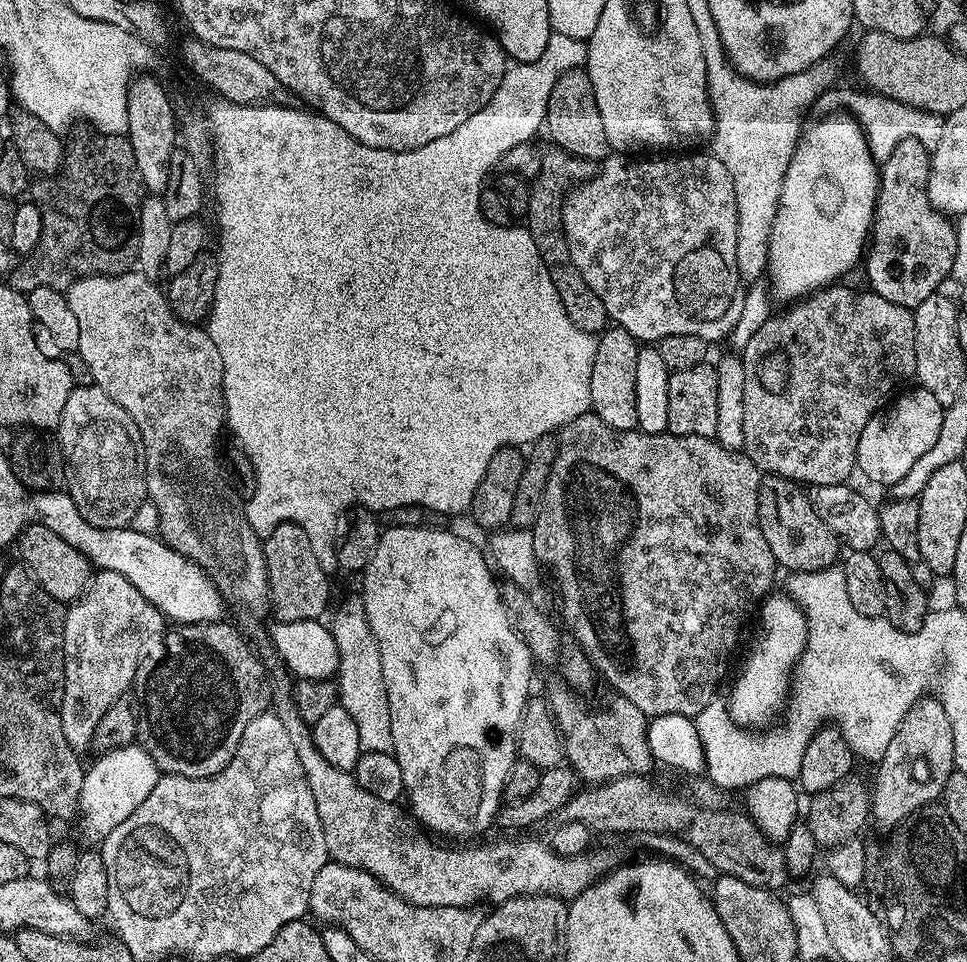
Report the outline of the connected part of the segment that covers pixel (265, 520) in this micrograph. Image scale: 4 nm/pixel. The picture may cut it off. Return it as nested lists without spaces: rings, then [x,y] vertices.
[[[553,32],[546,50],[542,50],[542,58],[525,64],[509,63],[504,69],[502,82],[496,93],[490,98],[490,102],[486,102],[486,106],[482,106],[482,110],[470,114],[470,118],[466,118],[466,122],[462,122],[462,126],[458,126],[458,130],[450,130],[450,134],[446,134],[442,138],[434,138],[434,142],[430,142],[426,146],[405,152],[378,150],[374,146],[366,146],[350,134],[346,134],[346,130],[342,130],[342,126],[330,122],[324,116],[309,114],[307,111],[304,113],[292,108],[293,106],[273,103],[235,104],[229,100],[217,99],[216,105],[206,112],[214,149],[214,161],[216,160],[216,222],[220,226],[218,286],[214,290],[212,312],[208,315],[206,330],[210,334],[210,338],[214,338],[214,346],[218,346],[218,354],[222,354],[224,418],[227,431],[229,433],[232,431],[233,438],[240,443],[239,451],[248,457],[248,462],[254,473],[256,493],[250,496],[247,504],[252,508],[252,518],[248,524],[251,527],[256,524],[253,529],[257,536],[261,538],[267,536],[279,524],[296,524],[302,530],[306,530],[307,537],[310,538],[310,546],[314,546],[314,550],[318,552],[318,562],[322,566],[322,570],[329,574],[335,573],[334,570],[337,571],[338,568],[336,563],[338,525],[349,510],[359,506],[371,508],[373,512],[382,514],[386,510],[394,510],[398,506],[422,506],[435,512],[443,512],[448,518],[458,515],[459,512],[467,513],[471,509],[472,499],[478,490],[478,482],[482,482],[482,474],[486,474],[486,466],[490,466],[490,458],[494,458],[494,454],[498,454],[498,450],[531,445],[533,440],[553,435],[571,420],[586,414],[591,409],[590,370],[594,370],[597,337],[591,332],[574,326],[574,322],[570,322],[570,314],[566,314],[566,306],[562,306],[562,298],[558,298],[558,290],[554,290],[554,278],[550,278],[550,274],[546,270],[546,262],[542,262],[542,254],[538,254],[538,246],[534,246],[534,238],[529,234],[527,227],[516,228],[517,226],[507,224],[495,224],[487,220],[483,212],[480,211],[480,192],[486,187],[487,180],[484,179],[487,178],[488,171],[495,164],[497,167],[503,161],[506,150],[537,139],[536,131],[539,128],[541,131],[545,127],[548,118],[550,90],[554,90],[554,82],[558,82],[558,78],[564,72],[587,65],[587,63],[588,45],[585,41],[578,38],[566,38],[566,34]]]

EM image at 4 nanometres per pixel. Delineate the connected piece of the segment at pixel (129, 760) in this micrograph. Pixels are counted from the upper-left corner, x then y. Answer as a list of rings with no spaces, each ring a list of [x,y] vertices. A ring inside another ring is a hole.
[[[139,743],[123,744],[121,748],[111,748],[109,752],[97,755],[97,760],[87,765],[82,794],[80,795],[79,819],[84,819],[84,828],[92,836],[103,838],[114,826],[126,822],[146,797],[150,790],[160,781],[161,771],[157,768],[154,758],[146,754]]]

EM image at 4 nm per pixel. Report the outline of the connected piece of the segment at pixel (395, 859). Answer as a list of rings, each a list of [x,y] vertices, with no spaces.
[[[284,680],[274,684],[274,711],[282,718],[282,726],[290,733],[290,742],[294,742],[294,750],[298,750],[298,762],[302,762],[302,770],[306,774],[306,782],[310,786],[310,794],[314,794],[314,806],[318,806],[318,818],[322,818],[322,830],[326,834],[326,850],[329,857],[337,864],[354,866],[374,874],[389,888],[394,890],[406,902],[418,906],[454,906],[455,908],[472,908],[480,906],[484,899],[492,900],[493,905],[505,904],[515,896],[559,896],[565,902],[576,899],[595,880],[601,880],[613,868],[619,868],[622,857],[612,848],[593,847],[580,856],[560,856],[552,848],[551,843],[540,840],[500,840],[497,844],[480,844],[477,848],[447,848],[444,844],[435,844],[431,835],[416,830],[417,825],[407,811],[400,809],[399,803],[382,802],[382,798],[374,798],[374,794],[366,794],[362,786],[358,786],[355,775],[351,771],[335,768],[319,752],[313,740],[313,729],[301,718],[298,706],[293,700],[290,684]]]

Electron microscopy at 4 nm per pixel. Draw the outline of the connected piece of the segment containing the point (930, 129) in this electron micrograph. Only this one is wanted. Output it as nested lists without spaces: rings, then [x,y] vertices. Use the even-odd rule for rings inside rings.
[[[831,87],[816,99],[814,108],[819,115],[831,115],[837,110],[846,109],[859,121],[871,148],[871,154],[878,162],[883,162],[893,153],[894,148],[904,140],[914,140],[922,144],[929,152],[936,149],[945,130],[944,119],[936,112],[924,111],[921,108],[910,107],[880,93],[866,90],[858,92],[850,88]],[[846,106],[847,108],[842,108]]]

